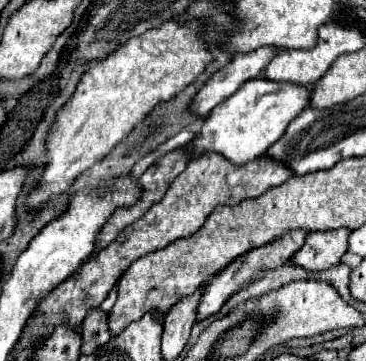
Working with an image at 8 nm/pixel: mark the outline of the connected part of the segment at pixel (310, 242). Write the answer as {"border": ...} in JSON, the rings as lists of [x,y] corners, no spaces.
{"border":[[[347,227],[331,229],[331,231],[311,231],[305,239],[305,245],[293,255],[293,261],[309,271],[329,269],[341,263],[343,255],[349,249],[349,235]]]}

